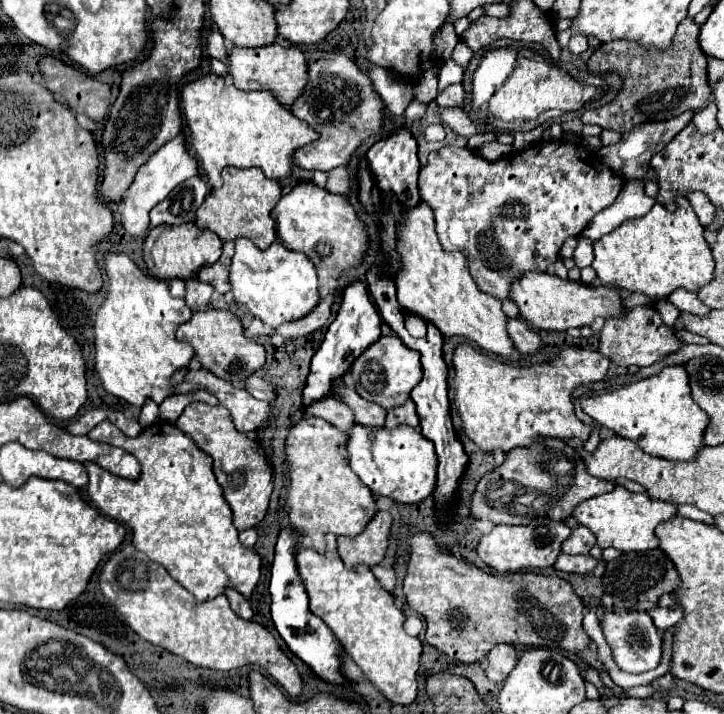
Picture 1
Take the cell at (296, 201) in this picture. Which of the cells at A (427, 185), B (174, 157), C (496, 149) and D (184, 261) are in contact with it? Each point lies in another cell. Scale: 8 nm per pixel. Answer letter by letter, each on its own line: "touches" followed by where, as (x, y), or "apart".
A: apart
B: apart
C: apart
D: apart

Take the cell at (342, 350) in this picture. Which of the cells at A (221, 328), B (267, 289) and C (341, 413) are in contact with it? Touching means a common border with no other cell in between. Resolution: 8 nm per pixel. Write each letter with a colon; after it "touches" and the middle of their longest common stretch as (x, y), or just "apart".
A: apart
B: apart
C: touches (316, 400)

